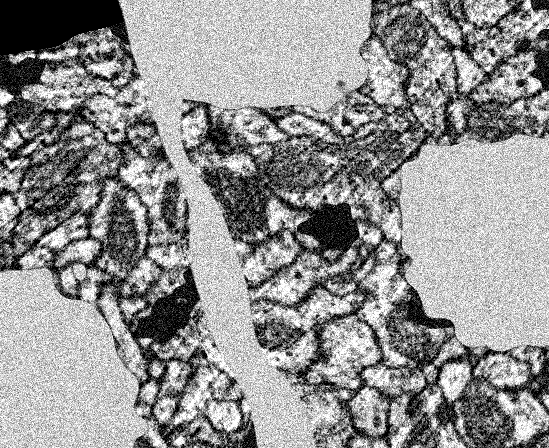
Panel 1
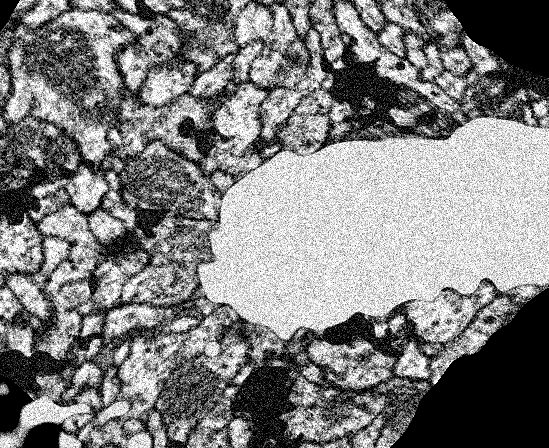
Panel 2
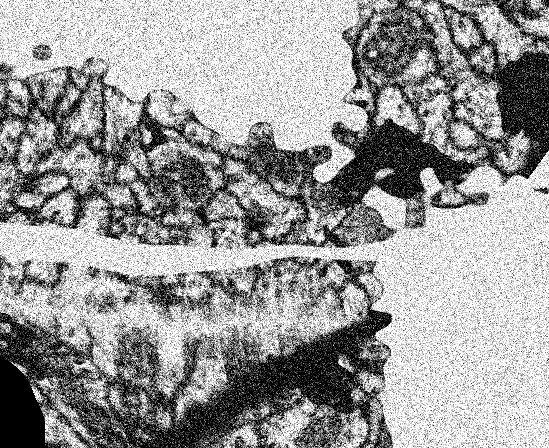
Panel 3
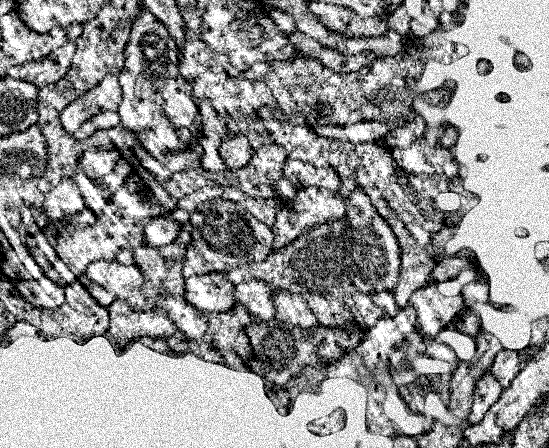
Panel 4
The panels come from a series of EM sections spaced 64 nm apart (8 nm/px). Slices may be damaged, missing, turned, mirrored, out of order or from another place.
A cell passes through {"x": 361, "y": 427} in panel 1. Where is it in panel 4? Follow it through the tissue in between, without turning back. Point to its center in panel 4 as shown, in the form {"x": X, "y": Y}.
{"x": 294, "y": 311}

